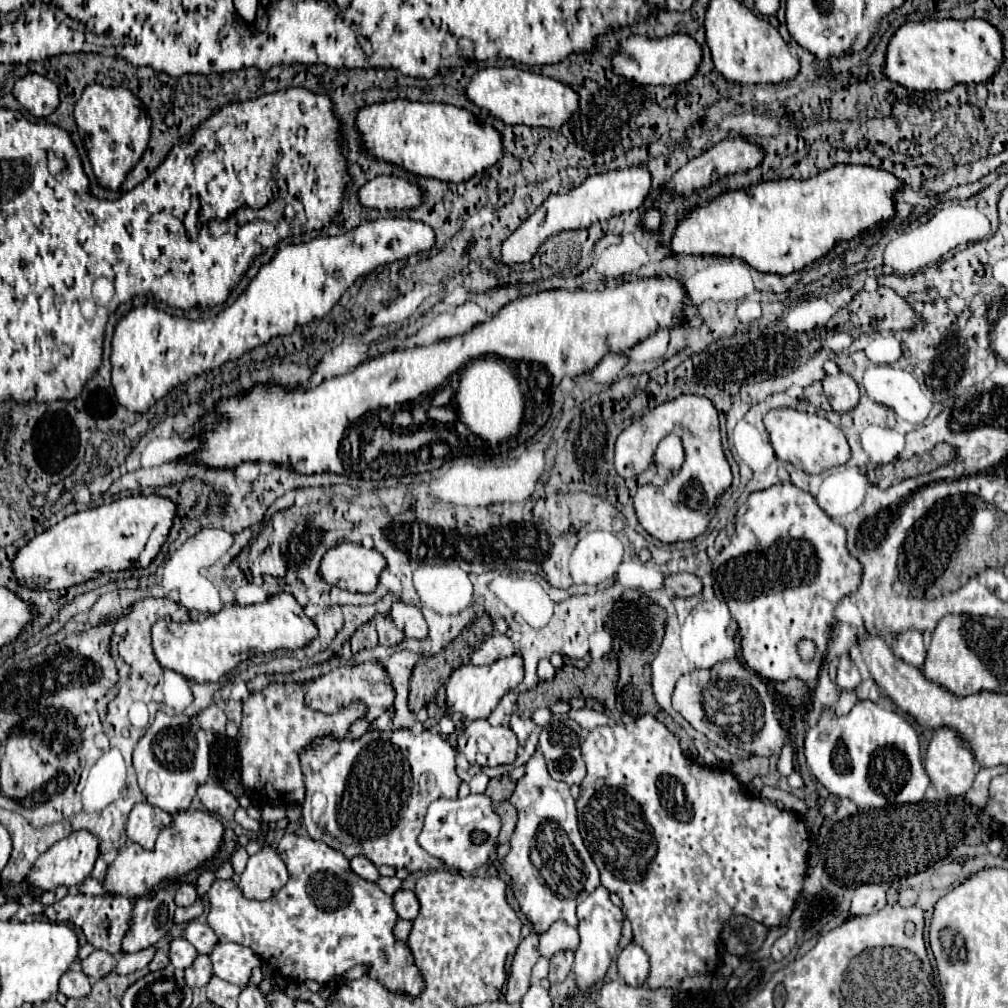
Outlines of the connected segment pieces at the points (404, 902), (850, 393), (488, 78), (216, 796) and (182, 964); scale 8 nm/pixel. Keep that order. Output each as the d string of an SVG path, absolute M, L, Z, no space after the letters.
M399 890L393 894L393 906L401 920L413 920L419 914L419 902L413 890Z
M841 372L837 376L827 376L823 380L823 390L829 398L831 408L841 414L855 408L859 402L859 388L857 388L855 380L845 372Z
M485 68L473 74L465 90L467 100L475 102L475 106L485 108L497 120L505 124L525 124L525 126L543 126L543 128L559 128L573 112L577 102L575 90L563 86L561 82L525 72L521 68Z
M205 783L199 786L197 796L207 812L217 814L223 820L233 820L233 814L239 808L237 798L231 792L227 792L220 783Z
M171 938L169 940L169 960L175 968L189 968L193 960L197 958L197 950L193 948L191 942L185 938Z

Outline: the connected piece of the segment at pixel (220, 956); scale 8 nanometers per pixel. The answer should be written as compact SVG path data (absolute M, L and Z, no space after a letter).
M217 942L211 952L213 974L231 980L231 984L245 986L251 978L251 970L261 966L261 958L247 946L231 944L231 942Z

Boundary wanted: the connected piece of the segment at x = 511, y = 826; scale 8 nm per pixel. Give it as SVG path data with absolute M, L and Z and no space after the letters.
M505 800L495 810L497 810L497 814L503 820L503 828L499 832L499 844L503 844L503 842L509 842L509 838L511 838L511 834L515 830L515 824L517 824L517 808L509 800Z

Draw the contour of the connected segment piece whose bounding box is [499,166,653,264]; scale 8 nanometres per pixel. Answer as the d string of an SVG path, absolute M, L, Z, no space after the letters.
M631 166L623 170L609 170L605 174L589 176L581 186L573 188L567 194L553 194L547 198L547 202L535 210L505 242L501 248L501 260L505 264L517 264L517 262L529 262L535 254L535 250L553 234L559 234L563 230L575 230L575 228L587 228L595 222L605 222L611 216L619 216L621 212L631 212L639 208L651 190L651 172L645 166Z

